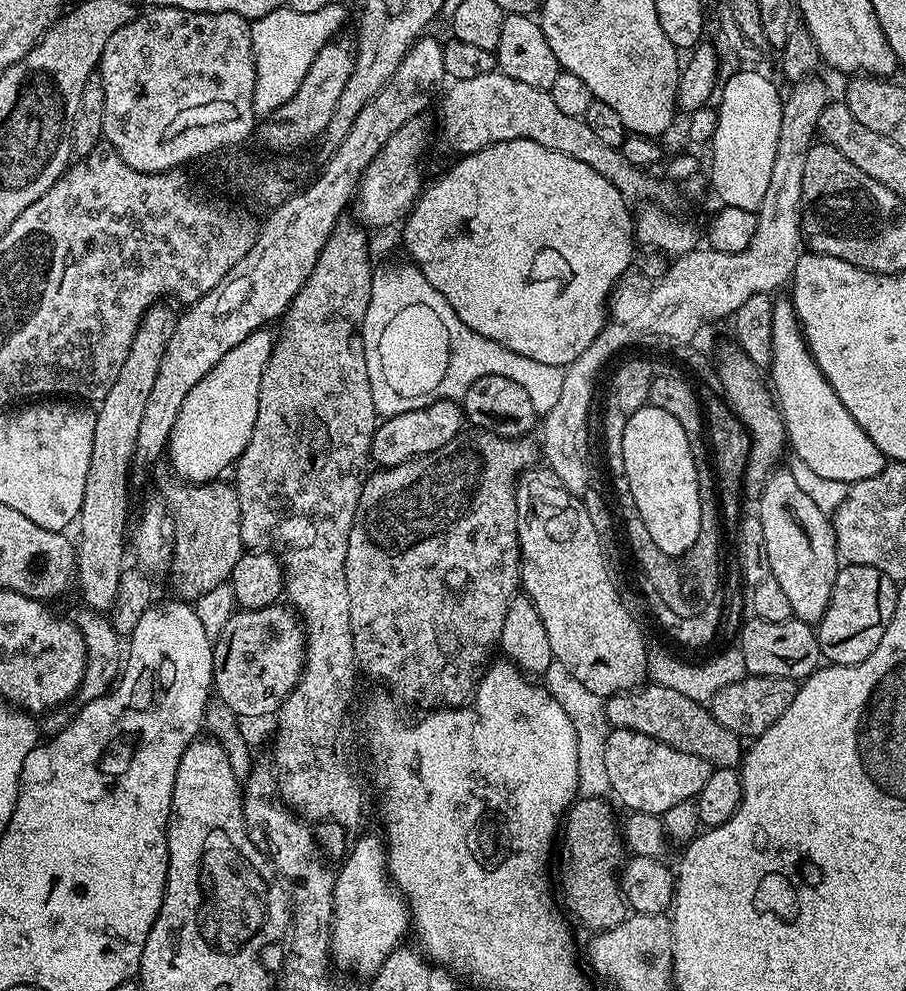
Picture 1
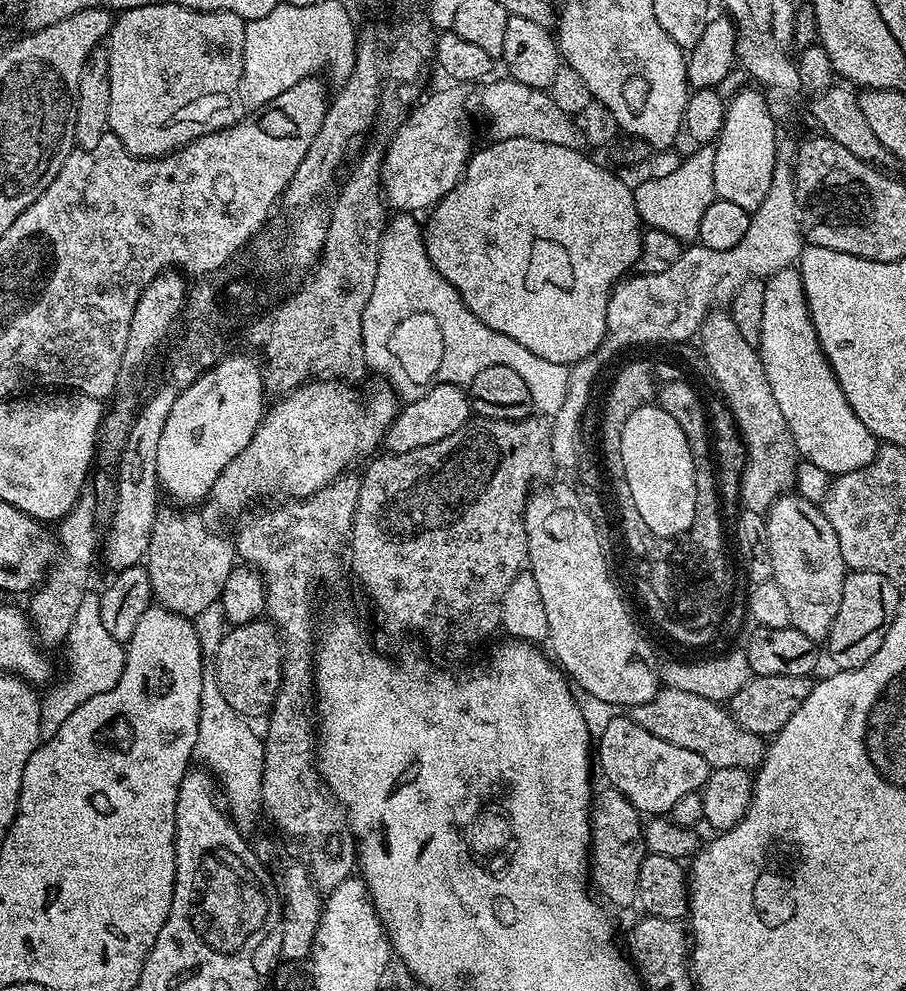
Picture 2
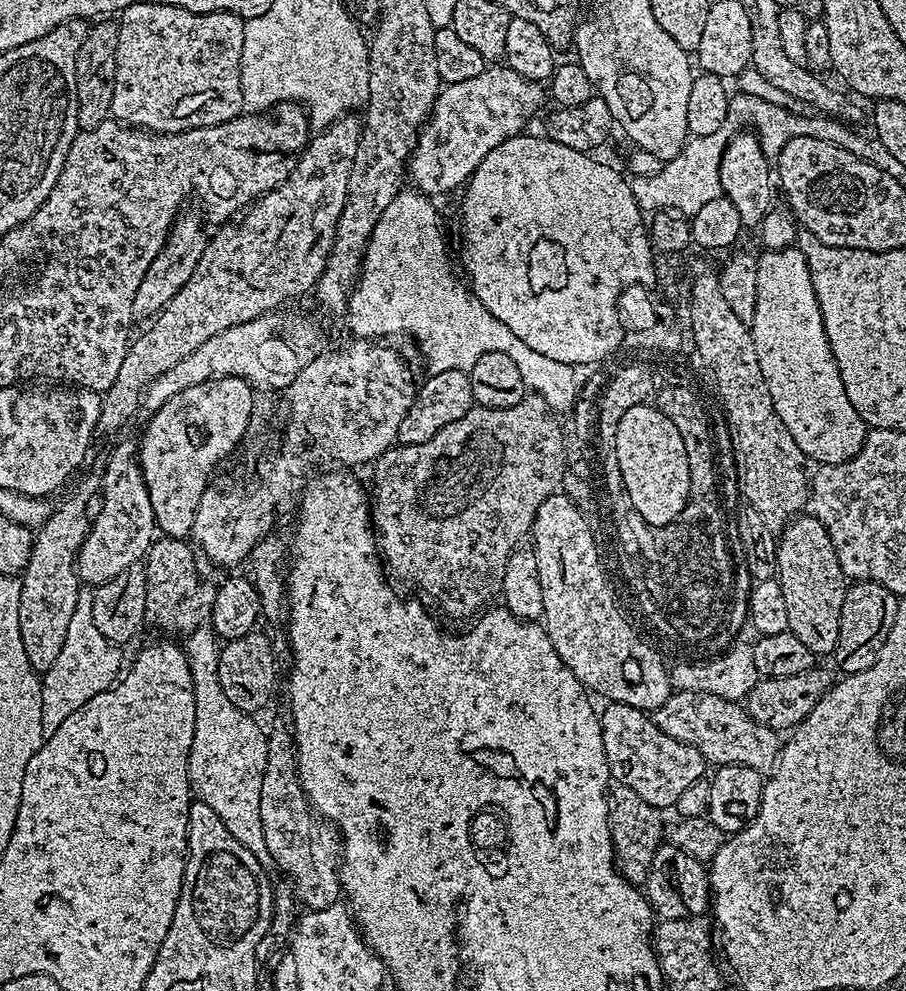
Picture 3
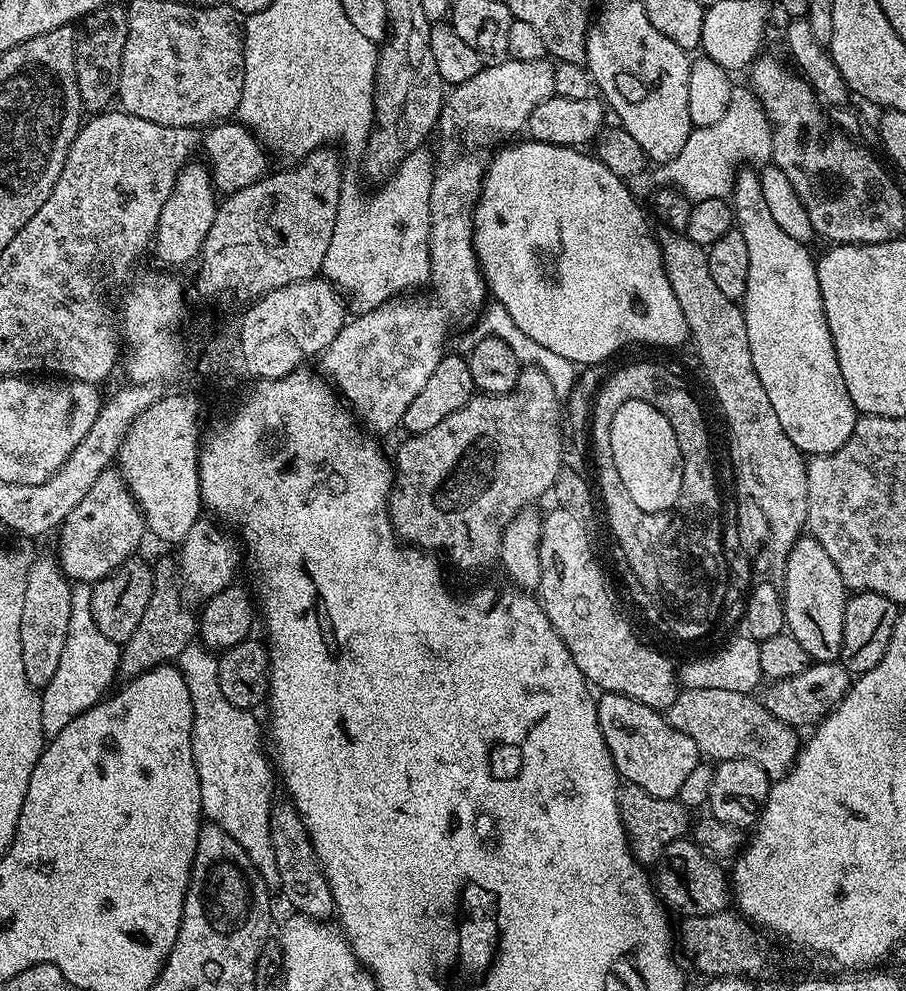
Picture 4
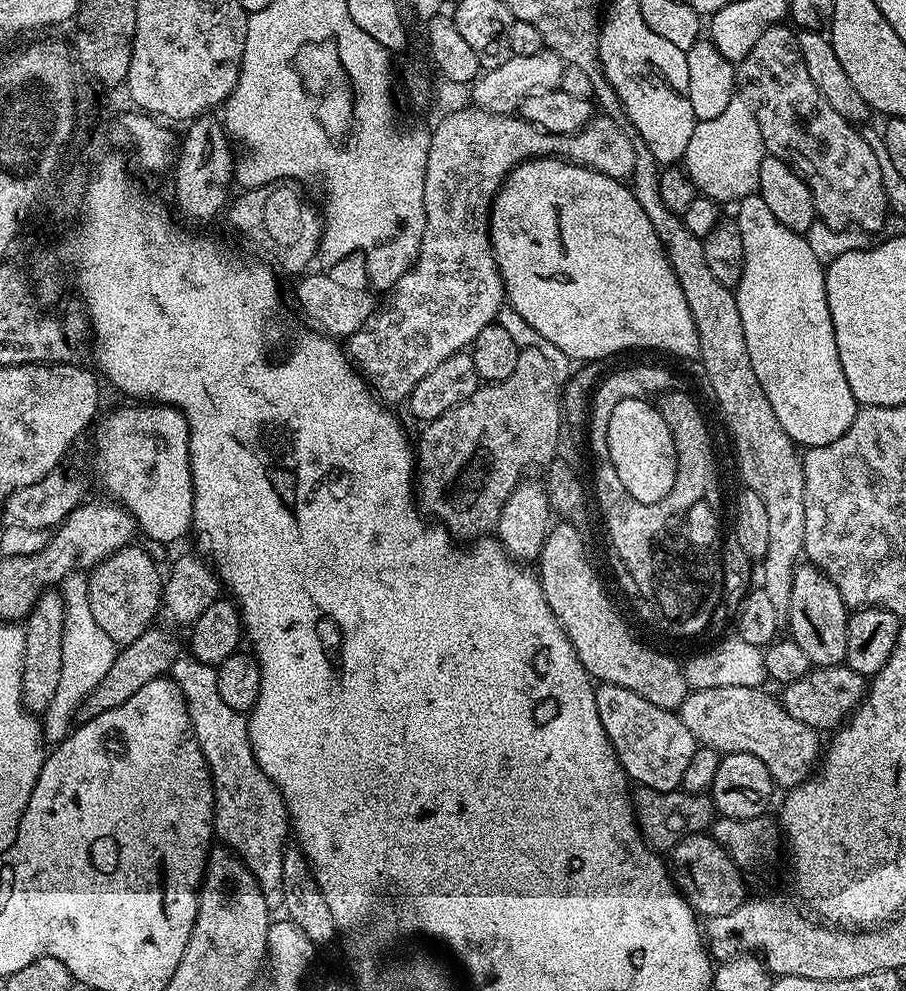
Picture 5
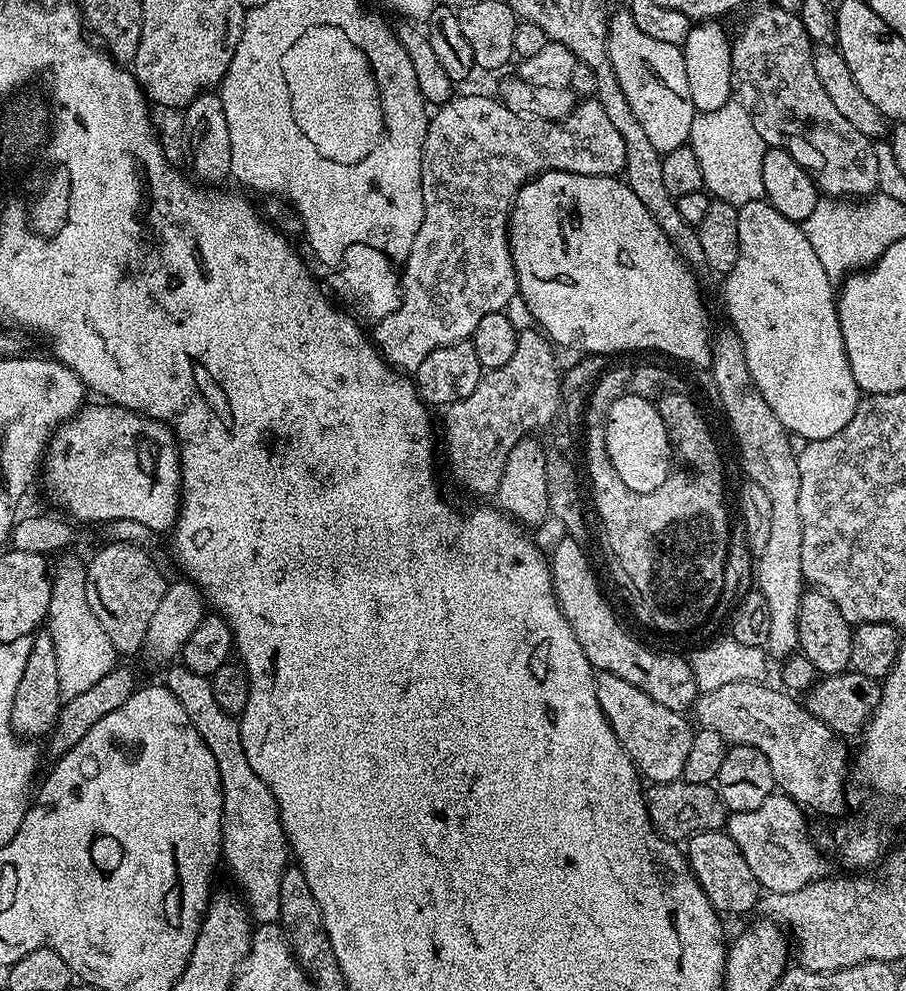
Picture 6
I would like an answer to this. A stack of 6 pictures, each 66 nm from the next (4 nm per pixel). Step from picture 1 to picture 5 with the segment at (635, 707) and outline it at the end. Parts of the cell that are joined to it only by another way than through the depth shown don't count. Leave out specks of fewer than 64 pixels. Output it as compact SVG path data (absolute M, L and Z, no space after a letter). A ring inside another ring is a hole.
M750 686L697 688L689 691L688 696L681 702L678 715L682 718L686 730L694 734L697 745L712 748L721 754L730 752L754 754L754 758L762 758L762 766L770 770L770 778L777 789L791 790L798 787L803 780L809 779L810 773L817 767L818 757L822 752L822 736L816 729L806 726L806 722L798 722L798 718L786 714L779 699L764 691L763 687Z

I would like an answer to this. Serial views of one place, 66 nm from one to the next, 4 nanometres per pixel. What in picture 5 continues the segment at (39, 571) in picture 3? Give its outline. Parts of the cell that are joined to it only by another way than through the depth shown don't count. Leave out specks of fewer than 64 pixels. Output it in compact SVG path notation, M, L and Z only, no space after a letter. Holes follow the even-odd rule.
M49 590L38 598L23 621L26 634L26 654L22 658L22 698L24 706L33 714L42 714L58 690L62 671L62 622L64 621L64 600L59 591Z

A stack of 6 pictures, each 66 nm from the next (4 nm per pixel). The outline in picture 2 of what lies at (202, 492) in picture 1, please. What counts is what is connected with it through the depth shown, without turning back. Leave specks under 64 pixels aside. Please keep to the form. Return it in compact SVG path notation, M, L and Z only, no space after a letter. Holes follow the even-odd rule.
M160 506L156 509L156 521L146 557L148 577L155 603L159 607L179 616L195 618L198 614L202 614L202 610L206 610L206 606L219 601L222 590L226 586L226 578L230 578L232 569L238 564L236 545L231 539L227 540L226 537L219 536L214 529L208 528L207 522L196 513L196 510L171 507Z

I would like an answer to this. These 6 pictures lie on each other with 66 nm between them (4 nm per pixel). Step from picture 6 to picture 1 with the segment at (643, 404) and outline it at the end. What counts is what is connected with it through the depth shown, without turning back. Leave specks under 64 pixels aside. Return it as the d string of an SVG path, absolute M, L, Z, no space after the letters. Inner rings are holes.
M645 404L643 408L630 414L622 434L622 462L625 478L629 480L630 492L638 514L650 532L655 545L665 558L678 558L688 551L688 545L698 538L702 526L702 502L698 486L698 470L694 454L690 454L690 442L686 442L686 430L666 410Z

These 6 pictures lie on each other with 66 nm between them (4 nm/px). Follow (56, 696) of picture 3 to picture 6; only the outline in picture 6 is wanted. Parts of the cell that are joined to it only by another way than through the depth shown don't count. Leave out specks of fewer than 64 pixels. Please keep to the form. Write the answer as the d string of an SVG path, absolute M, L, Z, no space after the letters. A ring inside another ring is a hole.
M64 556L60 561L55 561L52 578L52 597L50 598L50 610L46 621L46 630L54 642L54 654L58 657L58 690L64 700L83 694L85 690L90 690L94 682L106 678L110 670L117 667L118 653L114 645L110 642L106 630L102 630L102 622L98 622L94 610L90 610L90 598L86 598L86 570L87 563L76 556Z

